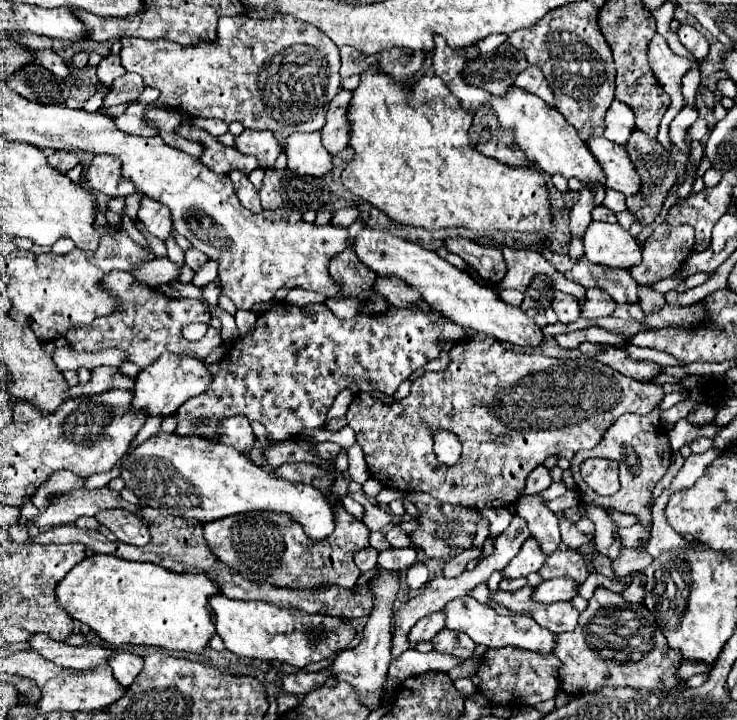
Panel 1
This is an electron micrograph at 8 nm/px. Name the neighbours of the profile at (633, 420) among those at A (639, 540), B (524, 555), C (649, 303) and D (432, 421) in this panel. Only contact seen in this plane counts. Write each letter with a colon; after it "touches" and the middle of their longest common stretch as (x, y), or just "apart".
A: touches (643, 526)
B: apart
C: apart
D: touches (613, 423)

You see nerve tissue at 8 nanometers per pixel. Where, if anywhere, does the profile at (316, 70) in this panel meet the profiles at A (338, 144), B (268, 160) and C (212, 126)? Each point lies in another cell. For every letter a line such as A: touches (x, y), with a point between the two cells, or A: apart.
A: touches (327, 109)
B: touches (268, 130)
C: touches (211, 118)

